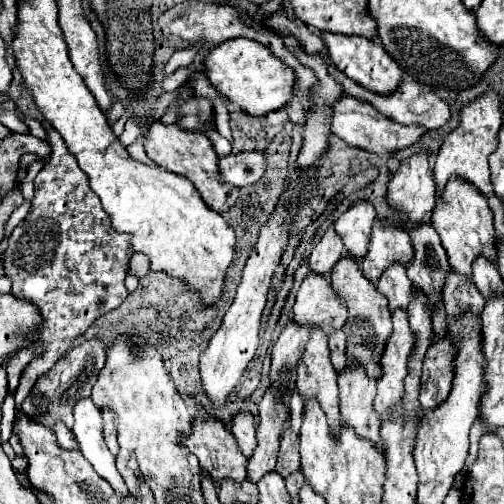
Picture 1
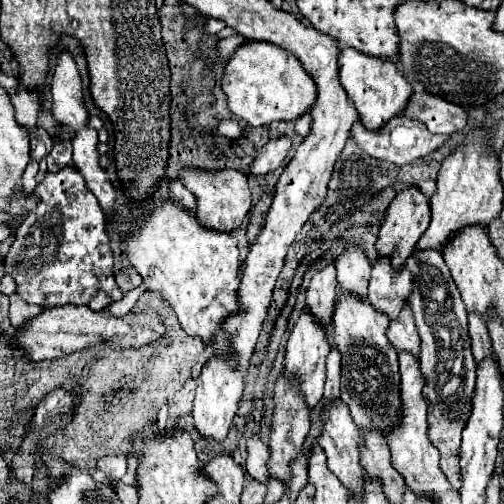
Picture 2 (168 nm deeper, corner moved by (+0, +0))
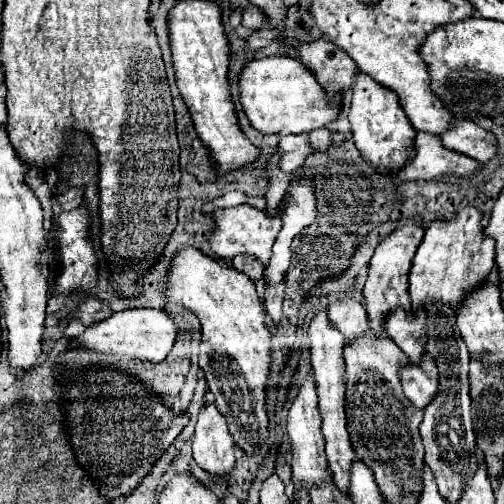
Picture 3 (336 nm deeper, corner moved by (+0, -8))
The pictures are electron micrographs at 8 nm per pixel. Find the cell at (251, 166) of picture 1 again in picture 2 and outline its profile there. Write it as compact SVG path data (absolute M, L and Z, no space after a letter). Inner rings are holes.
M278 136L274 140L270 140L268 144L264 144L254 162L252 162L252 176L260 176L260 174L268 174L268 172L274 172L278 166L284 164L284 160L288 158L288 152L290 152L290 138L288 136Z

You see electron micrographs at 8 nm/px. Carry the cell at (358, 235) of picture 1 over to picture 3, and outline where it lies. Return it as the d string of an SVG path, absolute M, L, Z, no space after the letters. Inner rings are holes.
M338 296L328 306L328 316L334 320L334 324L338 324L338 330L344 334L346 342L364 336L370 330L364 304L350 296Z

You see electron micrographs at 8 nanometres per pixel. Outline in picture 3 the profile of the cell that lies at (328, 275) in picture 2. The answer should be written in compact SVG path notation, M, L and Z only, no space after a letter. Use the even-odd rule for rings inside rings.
M320 310L308 326L308 338L310 338L310 358L312 358L314 380L318 386L318 400L320 400L320 412L322 412L322 434L326 438L328 466L334 472L338 488L348 492L348 470L350 470L350 460L354 460L354 452L350 446L348 432L346 432L346 416L344 416L344 358L342 358L344 336L328 320L328 312Z

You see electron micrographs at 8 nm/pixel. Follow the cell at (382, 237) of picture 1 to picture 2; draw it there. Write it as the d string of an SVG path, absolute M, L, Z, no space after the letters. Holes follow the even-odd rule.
M380 258L372 266L372 278L368 286L368 302L382 314L386 314L390 320L398 318L398 312L402 310L402 304L408 302L408 296L414 288L414 276L408 268L402 272L394 272L390 266L390 260Z

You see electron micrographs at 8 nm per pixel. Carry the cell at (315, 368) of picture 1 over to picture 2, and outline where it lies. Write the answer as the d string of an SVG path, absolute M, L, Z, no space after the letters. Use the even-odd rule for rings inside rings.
M336 400L330 406L326 406L326 410L322 414L322 422L324 422L324 430L322 430L322 436L320 436L318 444L326 452L328 468L360 500L364 496L364 482L366 482L366 472L360 466L360 450L358 450L364 442L362 432L354 424L354 420L350 416L350 410L346 408L346 404L342 404L342 400Z

